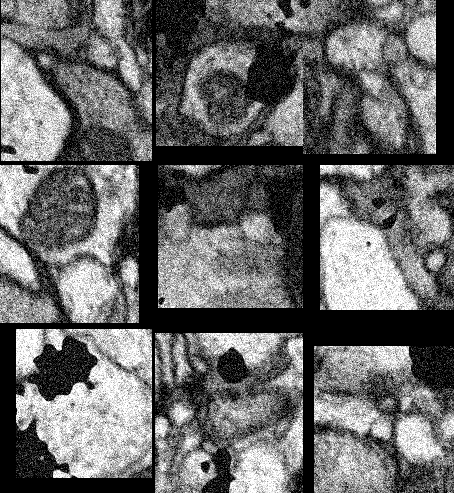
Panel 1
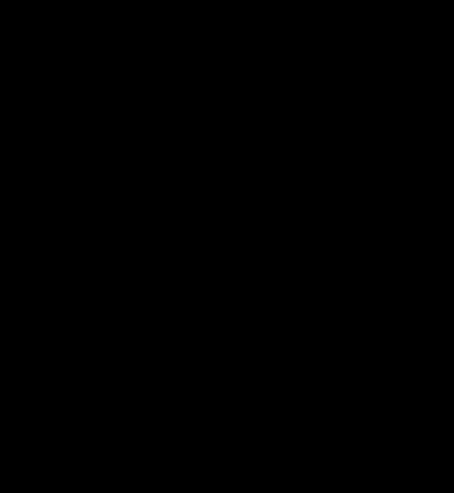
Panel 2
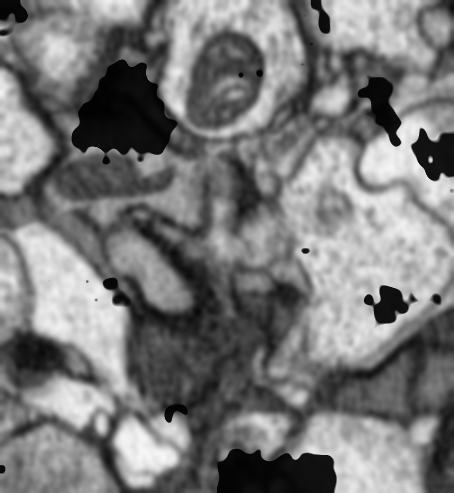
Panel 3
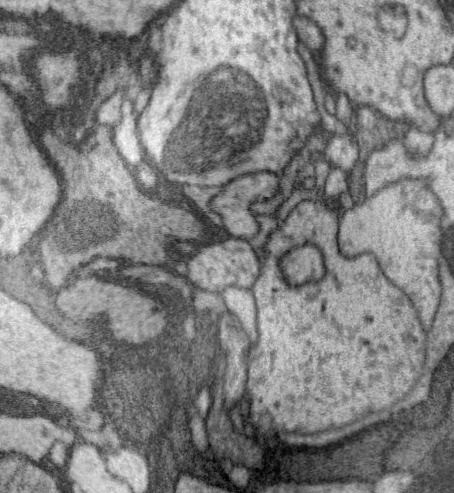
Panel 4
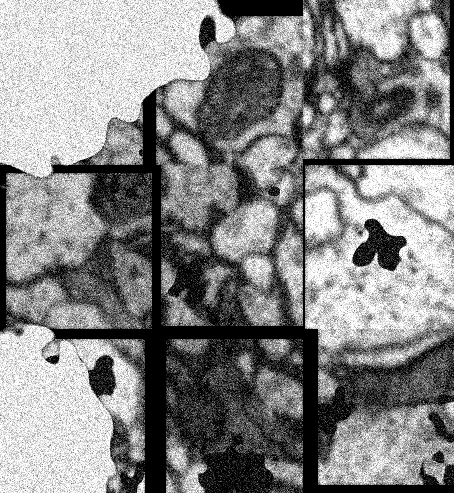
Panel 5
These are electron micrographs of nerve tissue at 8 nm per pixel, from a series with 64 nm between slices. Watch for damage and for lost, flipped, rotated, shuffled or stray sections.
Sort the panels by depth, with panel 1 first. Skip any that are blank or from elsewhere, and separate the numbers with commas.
1, 5, 4, 3

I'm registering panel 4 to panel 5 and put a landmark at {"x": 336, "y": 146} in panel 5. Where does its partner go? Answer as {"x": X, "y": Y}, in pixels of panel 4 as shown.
{"x": 331, "y": 205}

